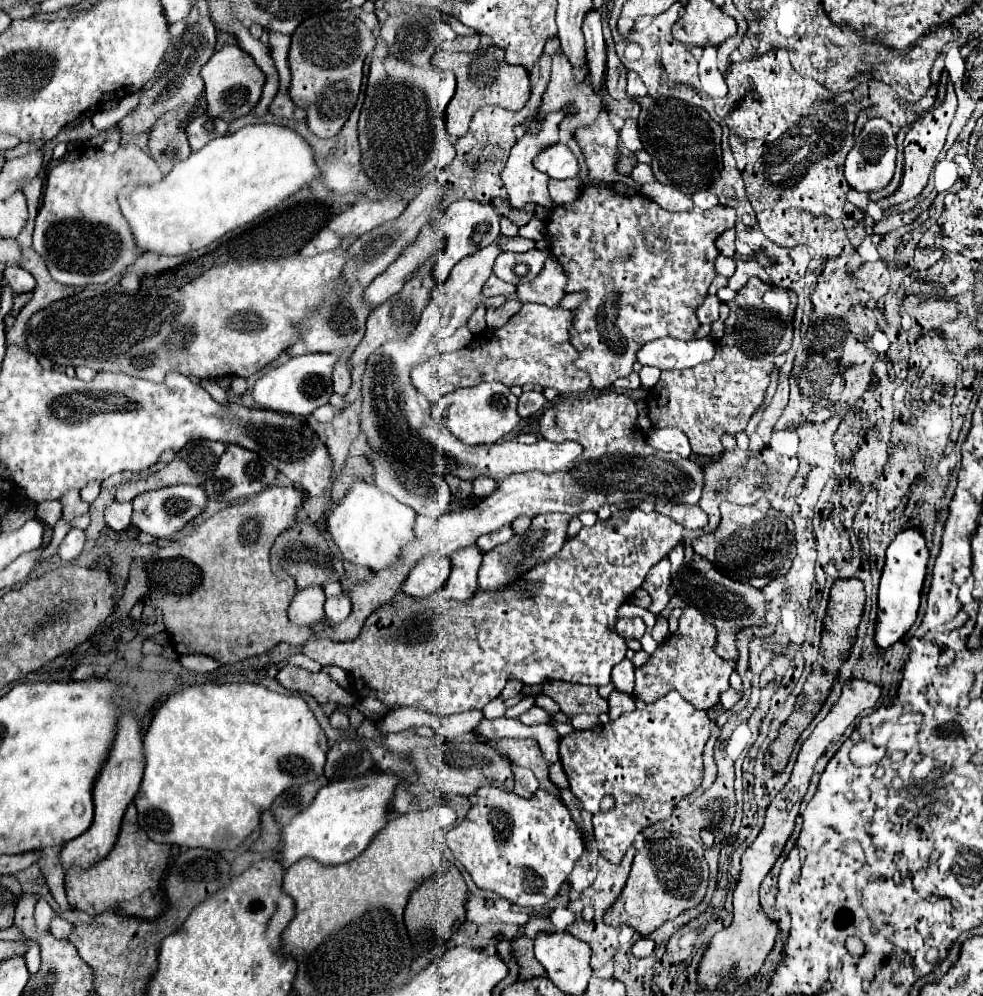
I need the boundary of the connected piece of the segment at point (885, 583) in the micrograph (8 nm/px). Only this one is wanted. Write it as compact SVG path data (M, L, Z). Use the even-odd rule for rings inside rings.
M918 529L902 531L890 543L886 551L884 571L880 577L878 619L876 619L876 633L874 633L874 645L880 651L886 651L890 645L900 641L916 621L918 607L920 607L920 591L926 577L926 563L928 563L928 547Z

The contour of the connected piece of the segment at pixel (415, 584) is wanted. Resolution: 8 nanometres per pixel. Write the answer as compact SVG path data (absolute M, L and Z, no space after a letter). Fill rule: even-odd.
M426 555L412 567L412 571L408 573L400 591L414 595L414 597L428 597L444 587L448 575L450 575L448 557Z

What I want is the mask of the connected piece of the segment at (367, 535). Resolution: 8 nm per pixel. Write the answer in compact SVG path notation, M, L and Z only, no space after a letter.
M360 479L348 487L340 503L328 513L326 521L334 543L348 561L370 567L372 571L380 571L390 567L398 559L400 547L414 539L414 517L414 509L380 491L374 483Z

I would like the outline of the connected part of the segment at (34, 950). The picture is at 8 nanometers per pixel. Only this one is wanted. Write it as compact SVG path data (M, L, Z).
M36 941L32 943L32 947L30 947L30 951L24 955L24 959L26 959L28 971L34 975L34 973L38 971L38 967L40 967L40 955L38 955L38 943L36 943Z

